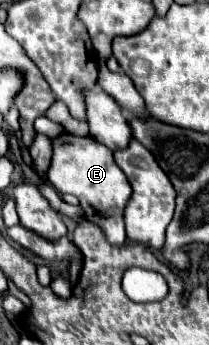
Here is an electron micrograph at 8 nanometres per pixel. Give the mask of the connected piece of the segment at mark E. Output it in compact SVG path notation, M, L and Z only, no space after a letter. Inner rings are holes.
M64 132L62 136L54 138L54 156L48 170L48 182L60 192L60 194L74 194L80 200L80 206L84 208L84 218L102 226L106 238L120 246L126 242L124 232L124 206L126 200L132 194L132 188L124 176L124 172L118 168L118 164L112 160L112 152L108 146L102 146L98 140L90 136L74 136Z

